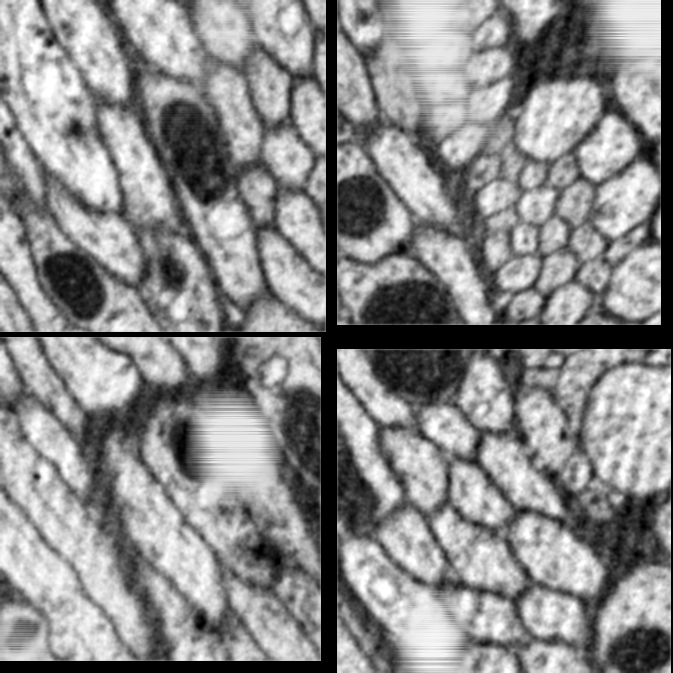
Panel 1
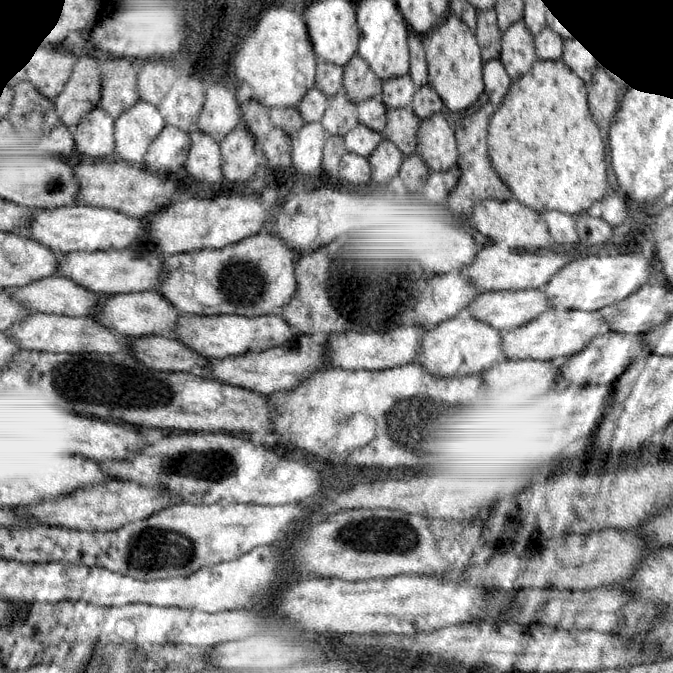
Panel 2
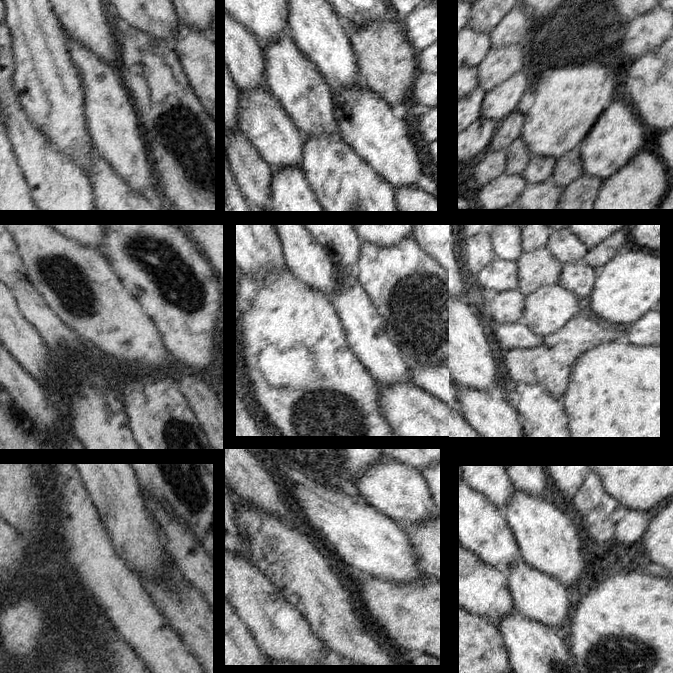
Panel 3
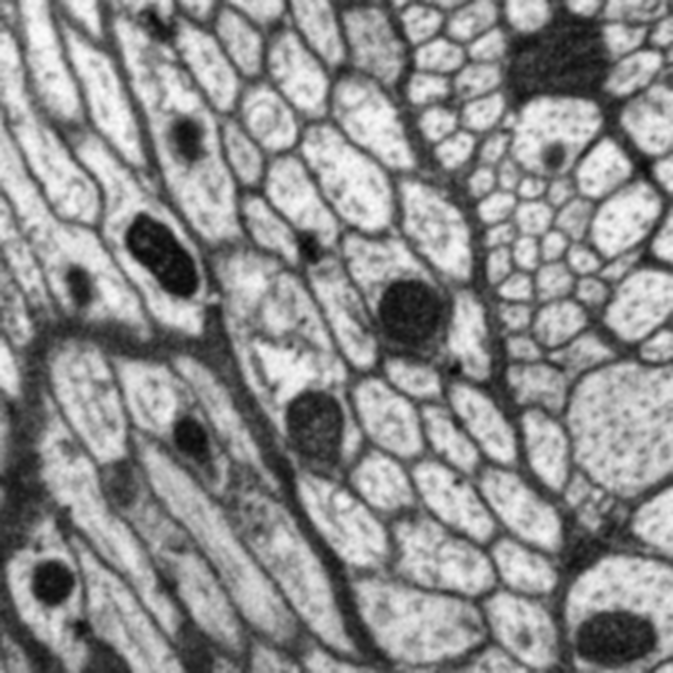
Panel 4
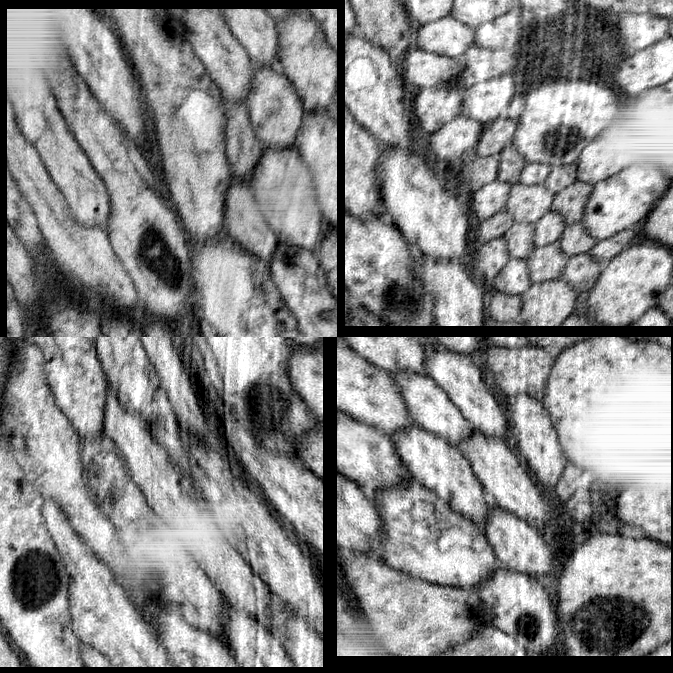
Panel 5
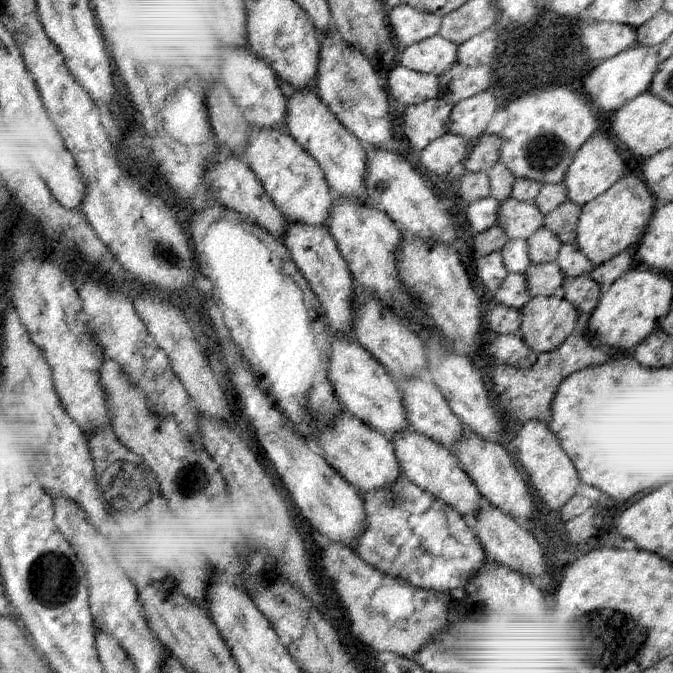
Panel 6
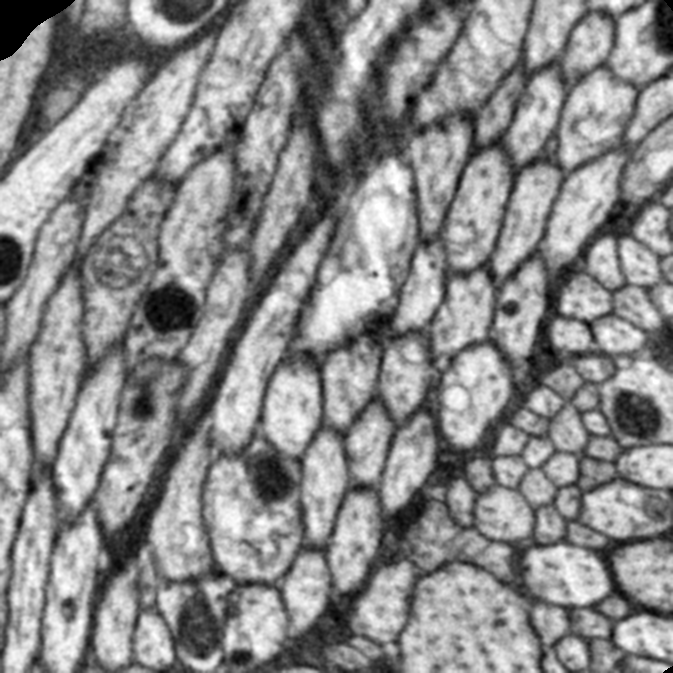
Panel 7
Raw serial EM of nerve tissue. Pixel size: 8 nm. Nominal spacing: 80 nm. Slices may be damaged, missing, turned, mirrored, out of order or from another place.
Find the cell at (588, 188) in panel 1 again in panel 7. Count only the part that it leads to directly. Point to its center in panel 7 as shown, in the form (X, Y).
(594, 474)

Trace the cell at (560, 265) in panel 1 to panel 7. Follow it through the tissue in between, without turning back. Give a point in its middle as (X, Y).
(536, 489)

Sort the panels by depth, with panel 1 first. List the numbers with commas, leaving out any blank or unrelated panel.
1, 2, 3, 4, 5, 6, 7

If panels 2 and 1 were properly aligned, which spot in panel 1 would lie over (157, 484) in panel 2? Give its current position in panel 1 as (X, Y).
(128, 243)

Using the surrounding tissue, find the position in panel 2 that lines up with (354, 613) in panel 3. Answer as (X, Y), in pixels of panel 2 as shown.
(587, 483)

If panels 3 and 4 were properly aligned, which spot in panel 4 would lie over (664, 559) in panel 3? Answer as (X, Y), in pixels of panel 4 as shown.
(661, 542)

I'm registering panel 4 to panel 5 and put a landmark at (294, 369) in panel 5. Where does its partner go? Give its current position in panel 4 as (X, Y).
(342, 377)

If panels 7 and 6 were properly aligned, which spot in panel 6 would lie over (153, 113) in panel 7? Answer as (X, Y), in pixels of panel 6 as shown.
(23, 376)

